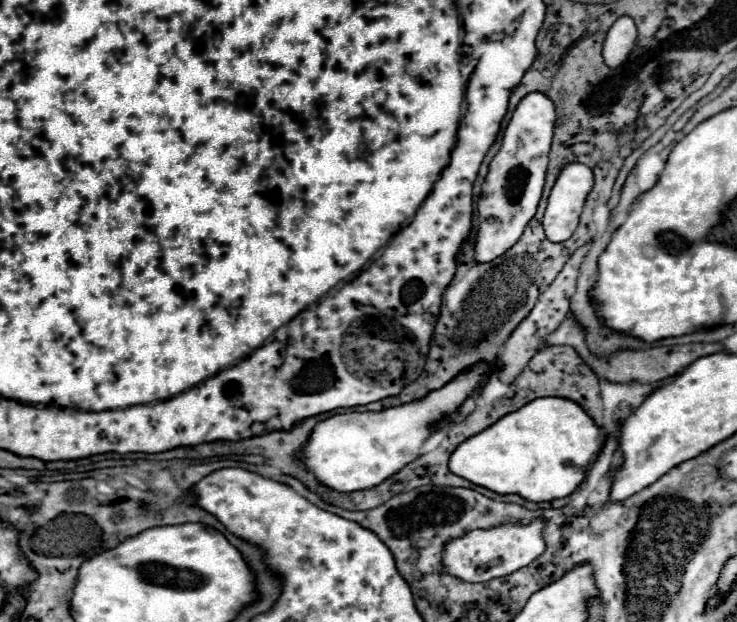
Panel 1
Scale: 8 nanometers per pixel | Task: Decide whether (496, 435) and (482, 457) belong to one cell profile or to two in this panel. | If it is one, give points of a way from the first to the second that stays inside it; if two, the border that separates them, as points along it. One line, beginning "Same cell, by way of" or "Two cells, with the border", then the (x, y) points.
Same cell, by way of (483, 444)

